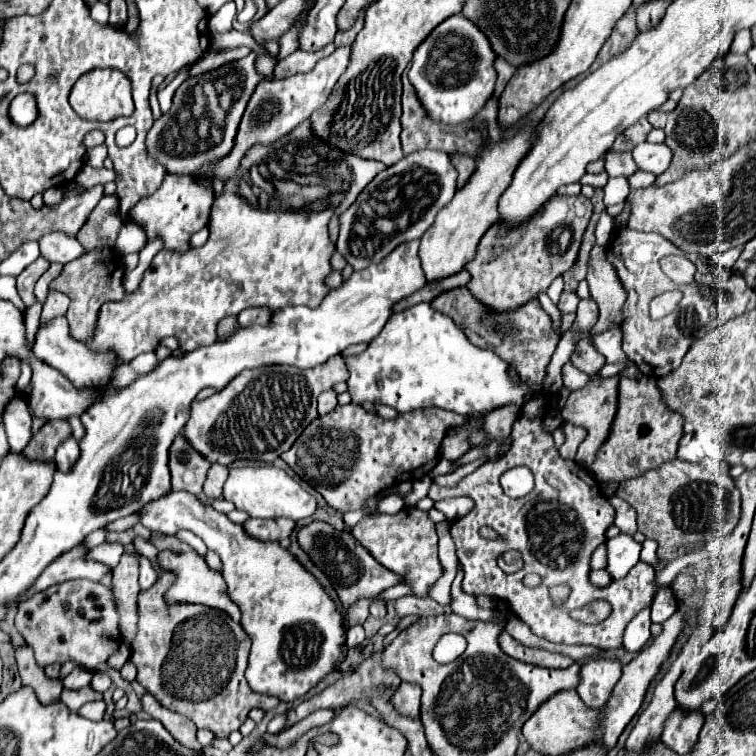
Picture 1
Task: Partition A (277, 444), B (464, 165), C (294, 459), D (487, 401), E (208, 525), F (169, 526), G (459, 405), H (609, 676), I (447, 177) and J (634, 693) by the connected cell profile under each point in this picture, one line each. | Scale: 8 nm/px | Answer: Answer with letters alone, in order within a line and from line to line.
A
B
C
D G
E F
H
I
J

